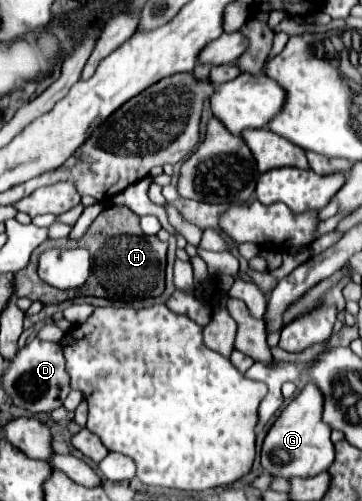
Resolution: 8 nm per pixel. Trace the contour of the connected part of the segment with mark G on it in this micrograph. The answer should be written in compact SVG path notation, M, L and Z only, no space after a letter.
M308 383L280 413L280 417L270 427L262 445L262 467L274 477L314 477L328 471L335 458L335 447L330 441L330 425L322 421L324 397L316 383Z

